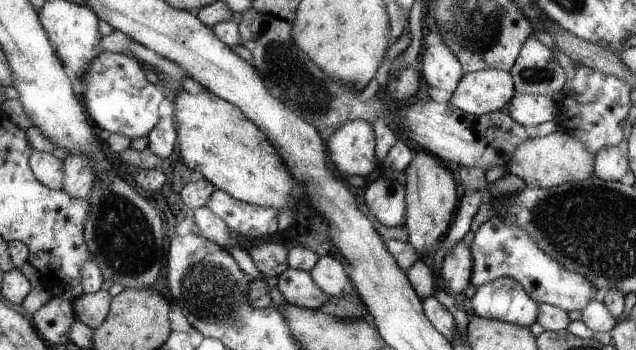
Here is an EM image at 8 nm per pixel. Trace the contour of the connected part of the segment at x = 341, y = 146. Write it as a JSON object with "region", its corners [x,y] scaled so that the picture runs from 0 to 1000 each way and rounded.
{"region":[[[555,343],[538,357],[513,414],[519,460],[535,497],[575,509],[591,483],[588,374],[577,346]]]}

